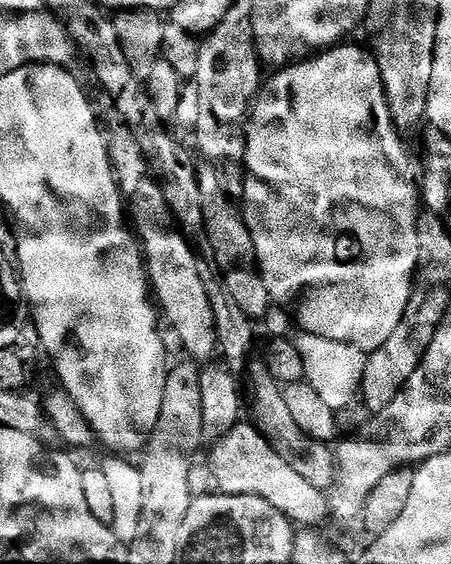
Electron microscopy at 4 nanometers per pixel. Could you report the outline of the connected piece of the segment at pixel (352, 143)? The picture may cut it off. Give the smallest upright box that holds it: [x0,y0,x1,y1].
[242,42,422,354]

